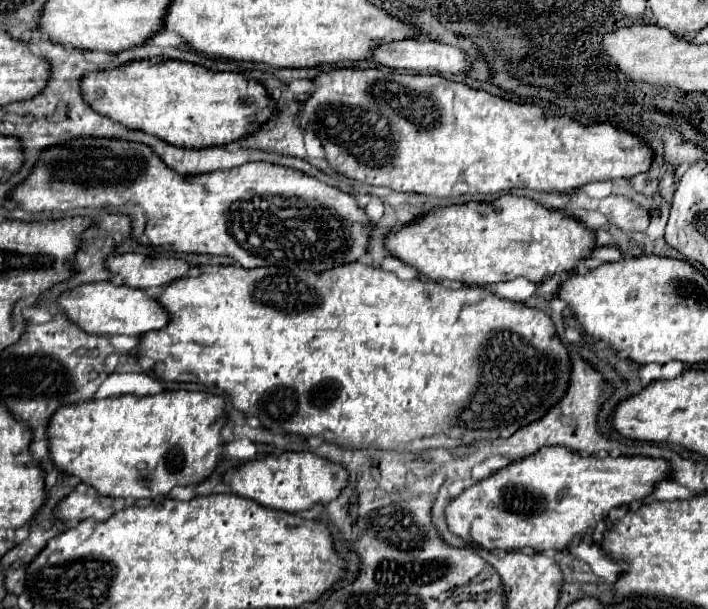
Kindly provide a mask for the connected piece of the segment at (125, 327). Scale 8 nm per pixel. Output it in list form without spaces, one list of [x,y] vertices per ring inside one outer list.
[[[106,281],[84,283],[74,289],[68,289],[58,297],[56,303],[72,323],[96,335],[104,335],[104,333],[142,335],[152,329],[162,329],[162,325],[168,323],[166,311],[154,301],[152,295],[140,289],[132,289],[126,285],[112,285]]]

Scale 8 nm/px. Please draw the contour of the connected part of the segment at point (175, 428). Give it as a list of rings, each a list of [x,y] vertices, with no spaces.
[[[162,391],[158,395],[146,395],[146,397],[138,397],[138,395],[120,395],[120,397],[110,397],[110,399],[94,399],[94,401],[84,401],[80,405],[68,405],[68,409],[60,409],[60,413],[56,413],[56,417],[52,417],[52,425],[48,425],[46,435],[48,435],[48,453],[52,457],[52,461],[70,475],[76,475],[82,483],[94,487],[100,495],[106,497],[134,497],[134,499],[154,499],[160,495],[166,495],[172,487],[176,485],[194,485],[198,481],[202,481],[204,477],[208,477],[212,473],[212,469],[216,467],[216,463],[222,459],[222,451],[220,445],[224,443],[220,439],[220,429],[224,427],[224,399],[212,393],[204,393],[204,391]]]

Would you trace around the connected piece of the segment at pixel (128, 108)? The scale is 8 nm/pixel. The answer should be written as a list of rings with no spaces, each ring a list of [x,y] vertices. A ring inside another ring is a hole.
[[[174,59],[128,61],[114,69],[88,71],[84,73],[84,77],[80,77],[80,91],[84,103],[90,105],[96,113],[110,117],[112,121],[122,123],[128,129],[140,129],[176,147],[188,147],[188,149],[202,149],[208,145],[228,145],[232,141],[238,141],[240,137],[256,131],[258,123],[264,125],[274,111],[272,99],[268,99],[266,89],[258,81],[246,79],[238,73],[216,73],[202,65]]]

